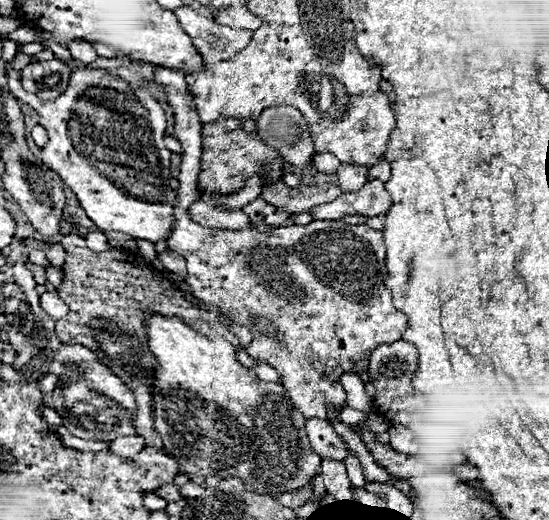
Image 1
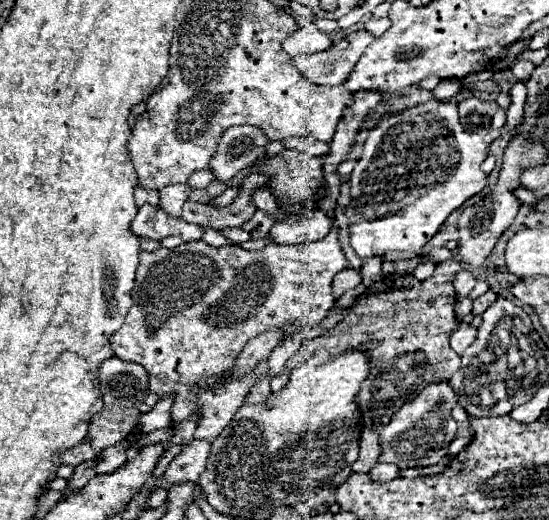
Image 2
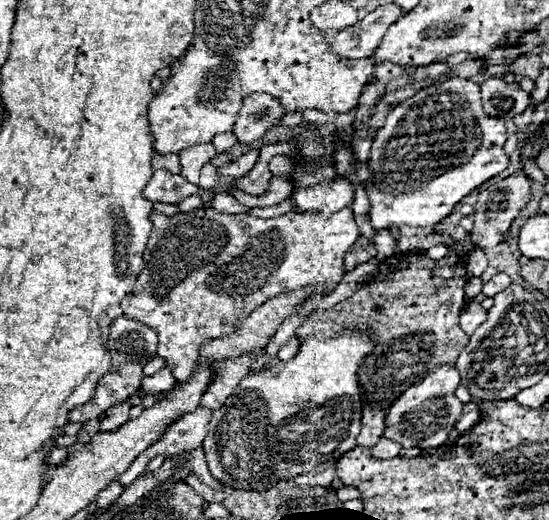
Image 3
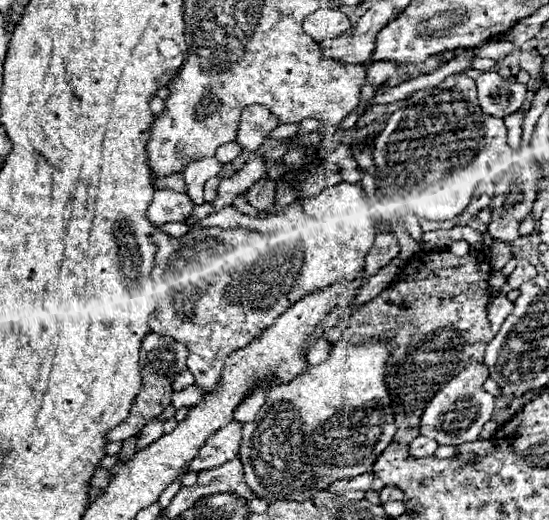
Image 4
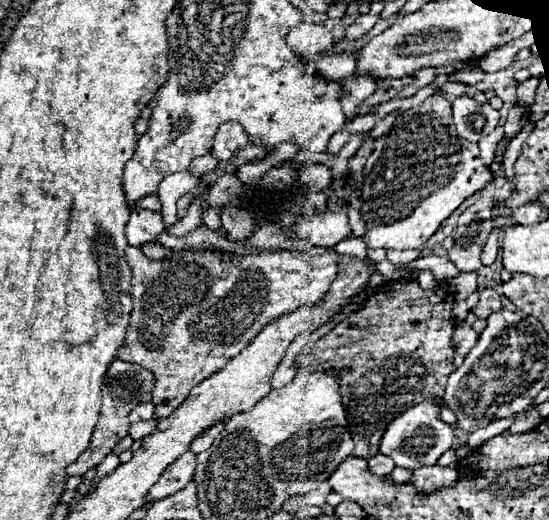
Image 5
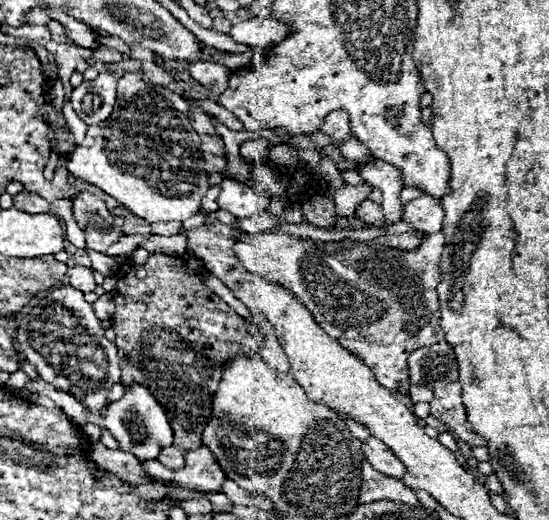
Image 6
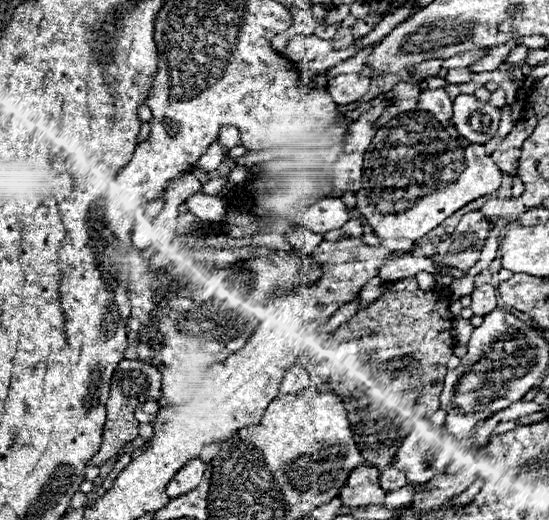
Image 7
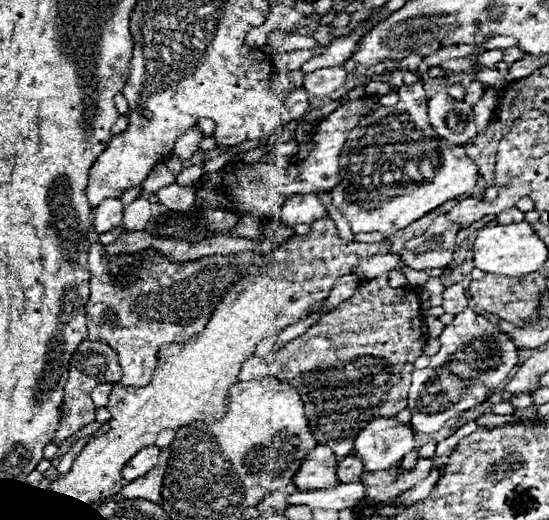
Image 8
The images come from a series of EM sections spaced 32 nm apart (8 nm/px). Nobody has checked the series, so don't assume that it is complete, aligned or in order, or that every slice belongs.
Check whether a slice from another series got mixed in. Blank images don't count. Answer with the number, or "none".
none

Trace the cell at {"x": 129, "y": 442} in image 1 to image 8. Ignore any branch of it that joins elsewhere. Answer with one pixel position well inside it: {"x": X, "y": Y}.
{"x": 350, "y": 470}

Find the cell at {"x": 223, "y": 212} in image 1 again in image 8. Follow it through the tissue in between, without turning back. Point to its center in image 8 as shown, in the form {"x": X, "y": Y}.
{"x": 300, "y": 210}

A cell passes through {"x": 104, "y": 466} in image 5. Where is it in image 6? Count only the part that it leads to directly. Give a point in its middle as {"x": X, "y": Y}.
{"x": 447, "y": 441}

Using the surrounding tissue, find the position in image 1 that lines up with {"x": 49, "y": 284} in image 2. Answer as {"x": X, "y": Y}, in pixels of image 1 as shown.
{"x": 470, "y": 268}

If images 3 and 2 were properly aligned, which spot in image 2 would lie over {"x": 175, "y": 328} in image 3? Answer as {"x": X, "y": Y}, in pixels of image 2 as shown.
{"x": 167, "y": 365}

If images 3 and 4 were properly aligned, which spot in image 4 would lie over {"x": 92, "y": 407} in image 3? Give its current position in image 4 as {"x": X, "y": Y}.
{"x": 126, "y": 427}

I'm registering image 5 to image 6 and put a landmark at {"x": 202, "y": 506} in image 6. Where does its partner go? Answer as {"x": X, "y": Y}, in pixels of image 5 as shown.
{"x": 350, "y": 509}

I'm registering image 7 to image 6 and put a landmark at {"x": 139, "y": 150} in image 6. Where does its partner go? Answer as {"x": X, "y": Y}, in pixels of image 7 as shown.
{"x": 425, "y": 165}

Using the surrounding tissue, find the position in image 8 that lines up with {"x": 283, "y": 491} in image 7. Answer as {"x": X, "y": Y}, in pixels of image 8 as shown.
{"x": 239, "y": 476}

